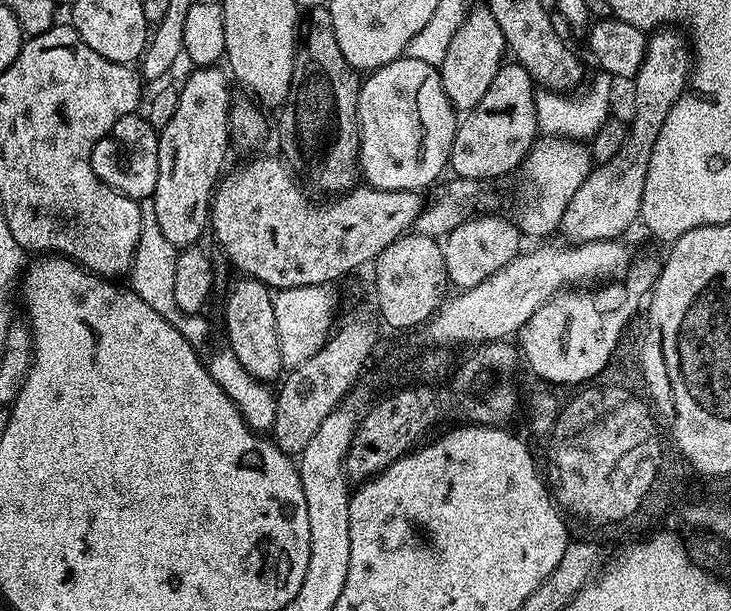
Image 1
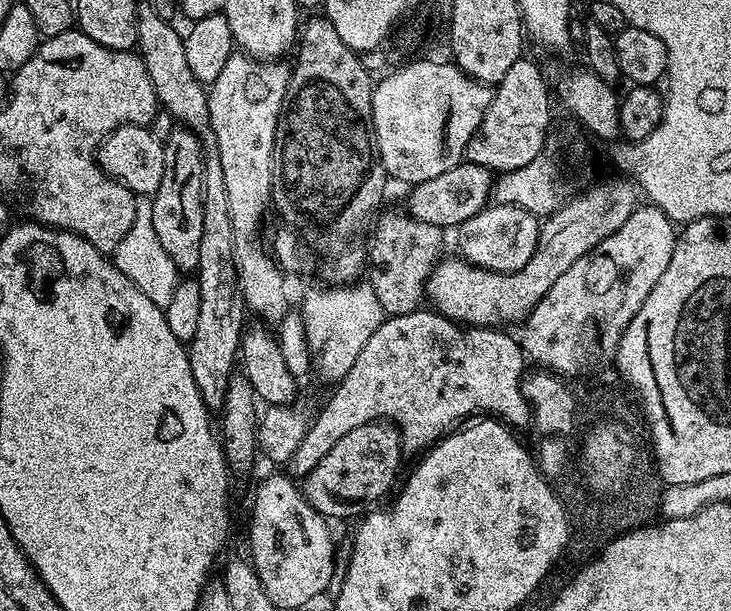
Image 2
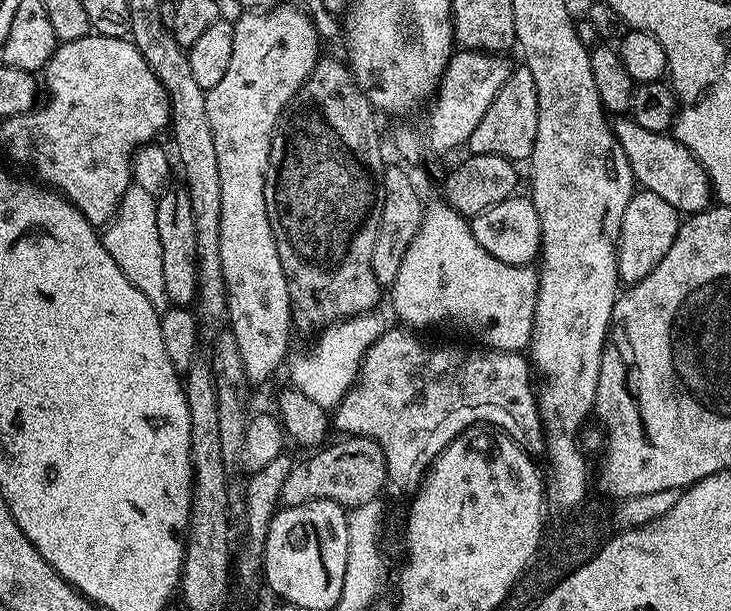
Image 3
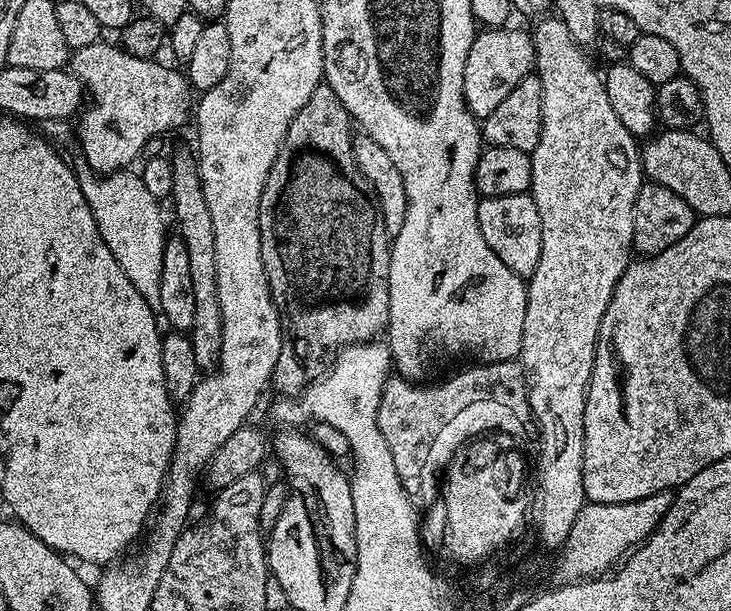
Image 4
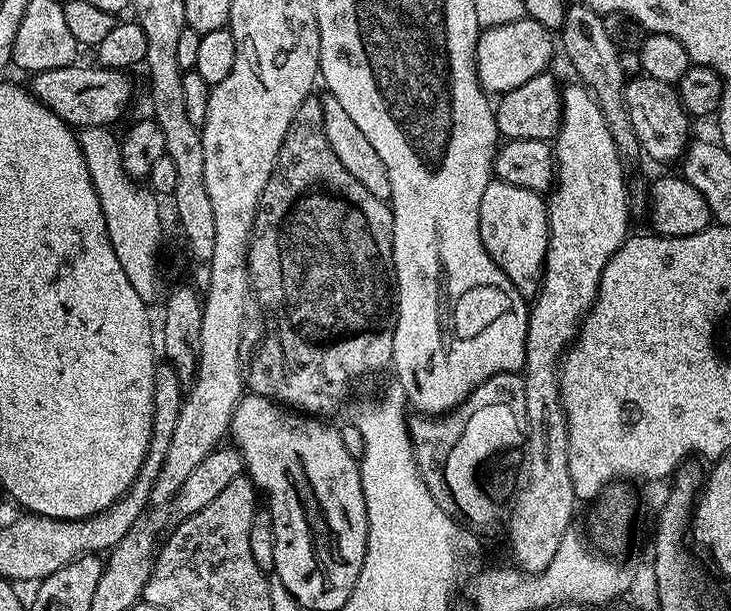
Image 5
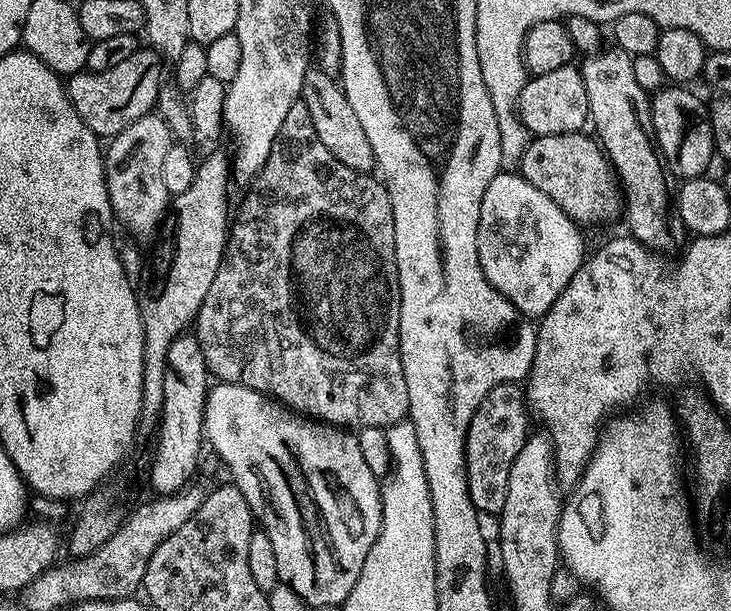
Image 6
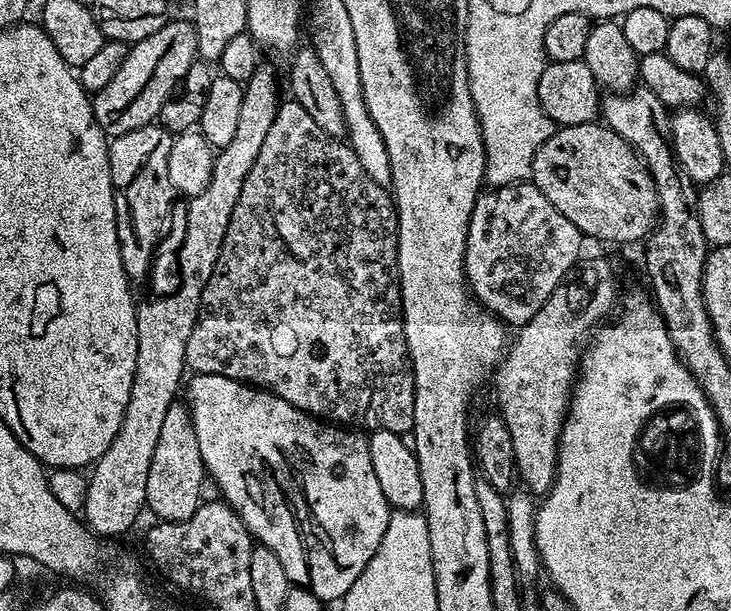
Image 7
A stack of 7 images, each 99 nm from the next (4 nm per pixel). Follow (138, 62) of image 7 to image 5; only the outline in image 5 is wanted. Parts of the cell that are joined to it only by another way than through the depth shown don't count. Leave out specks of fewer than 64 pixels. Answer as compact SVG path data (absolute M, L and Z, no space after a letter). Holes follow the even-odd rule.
M79 63L58 70L46 70L31 77L30 91L58 118L62 118L73 129L86 126L112 126L128 108L132 100L132 80L127 71L114 68L80 68Z

